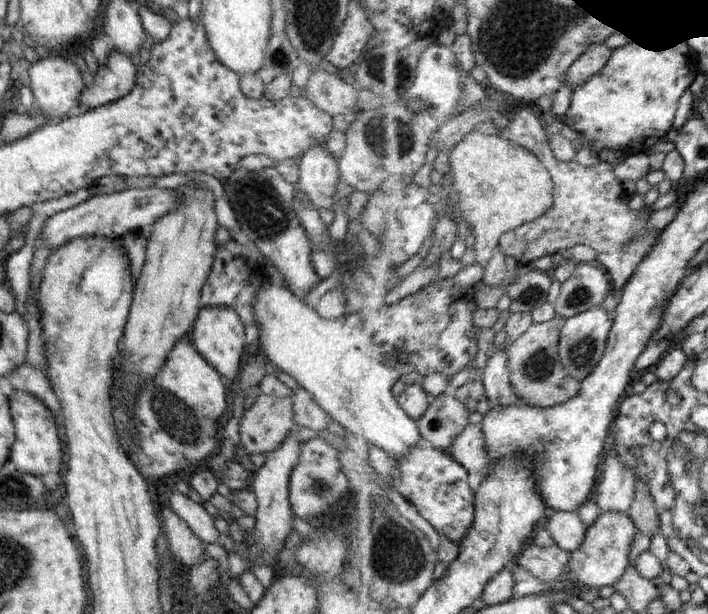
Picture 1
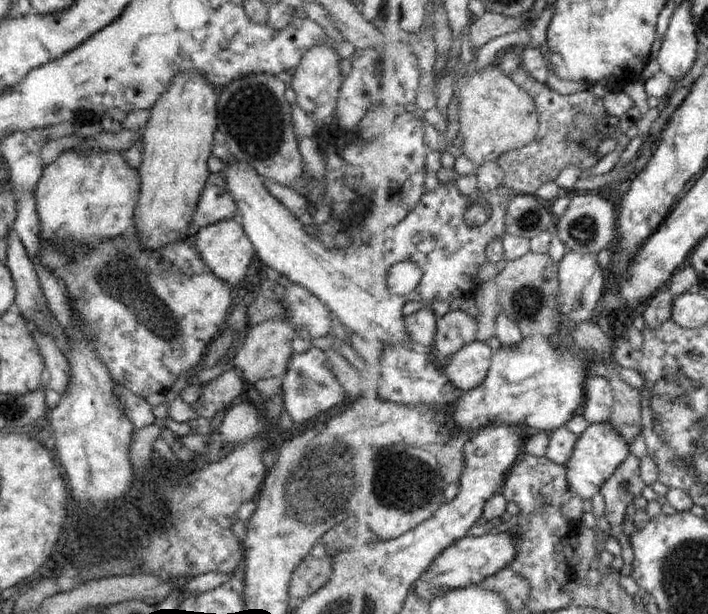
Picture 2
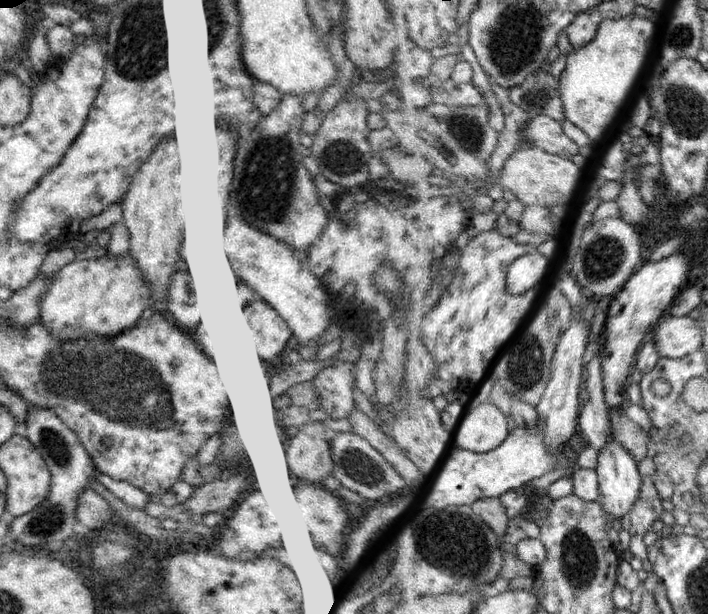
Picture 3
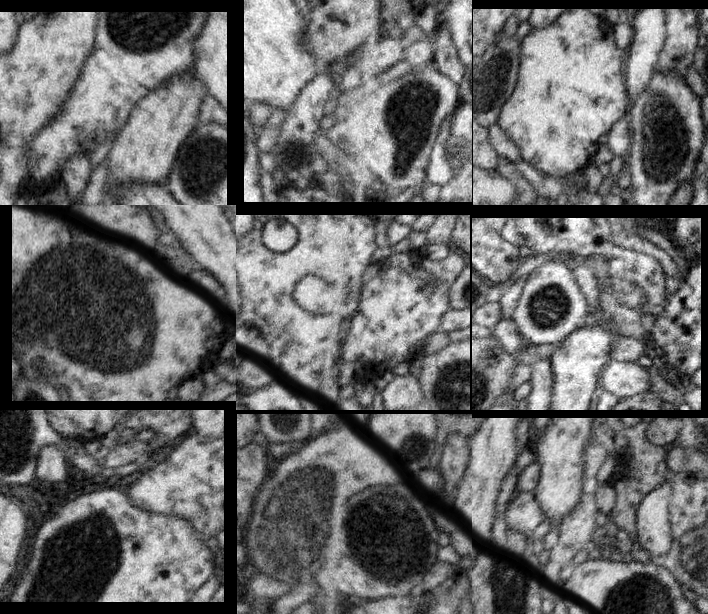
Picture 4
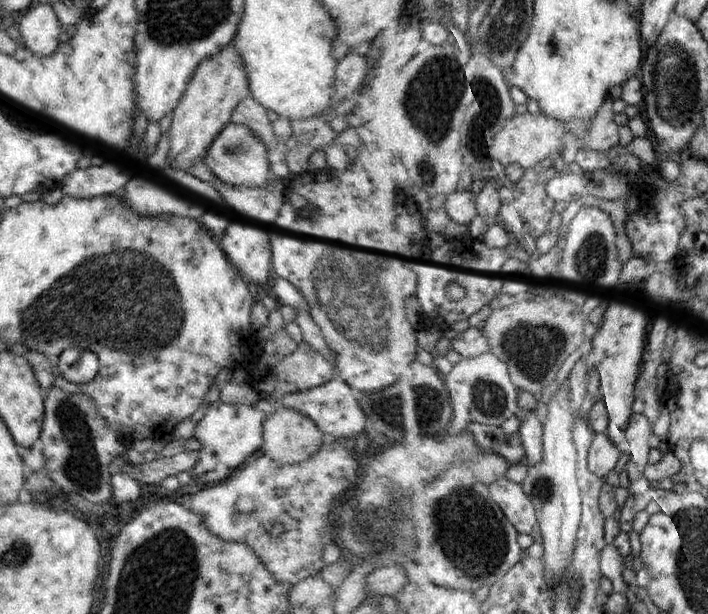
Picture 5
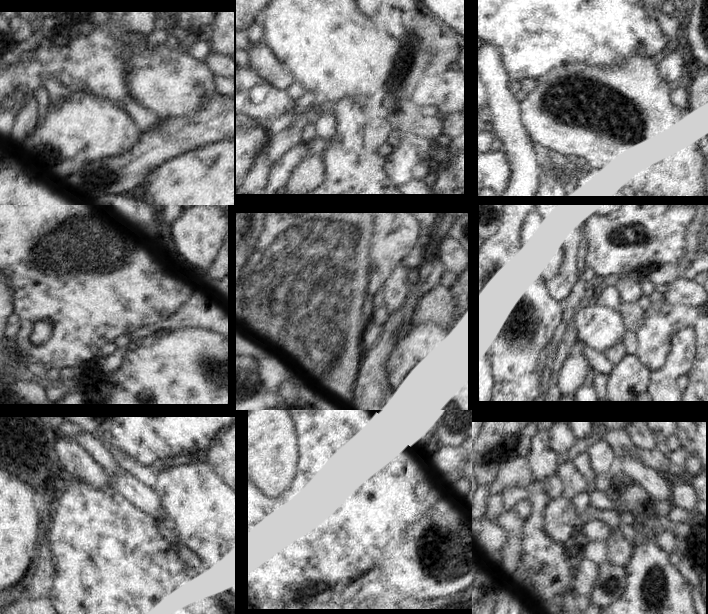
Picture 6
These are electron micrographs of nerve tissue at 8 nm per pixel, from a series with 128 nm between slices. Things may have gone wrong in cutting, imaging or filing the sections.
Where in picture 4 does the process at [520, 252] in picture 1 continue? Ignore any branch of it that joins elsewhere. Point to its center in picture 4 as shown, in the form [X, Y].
[480, 241]

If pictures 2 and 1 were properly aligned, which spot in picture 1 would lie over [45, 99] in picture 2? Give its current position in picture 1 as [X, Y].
[54, 171]

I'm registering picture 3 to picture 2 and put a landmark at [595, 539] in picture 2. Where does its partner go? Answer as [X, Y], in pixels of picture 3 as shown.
[634, 575]

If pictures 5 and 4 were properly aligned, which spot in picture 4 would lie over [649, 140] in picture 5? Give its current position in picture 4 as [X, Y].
[627, 189]

